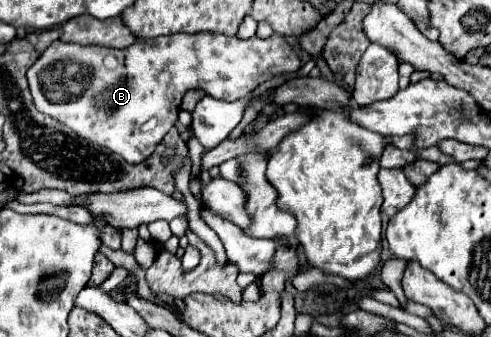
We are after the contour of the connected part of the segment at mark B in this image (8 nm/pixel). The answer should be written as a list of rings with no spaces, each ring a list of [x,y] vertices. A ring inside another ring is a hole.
[[[177,33],[161,39],[137,41],[127,49],[109,49],[95,45],[83,47],[77,43],[57,41],[33,63],[33,67],[27,71],[27,79],[35,99],[35,107],[41,113],[51,115],[53,119],[71,127],[81,137],[121,155],[127,163],[143,163],[161,143],[163,135],[175,125],[181,97],[189,89],[203,89],[215,99],[235,101],[253,93],[267,79],[295,73],[299,67],[301,61],[297,53],[285,41],[285,37],[277,33],[267,39],[239,39],[217,33]]]

